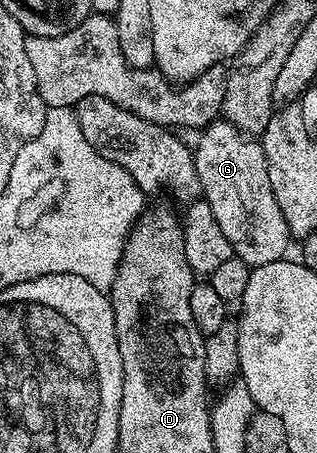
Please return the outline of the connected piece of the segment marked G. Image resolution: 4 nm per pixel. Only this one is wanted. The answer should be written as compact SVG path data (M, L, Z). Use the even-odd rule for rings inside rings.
M216 121L202 128L199 144L194 144L195 168L199 174L202 198L213 209L217 225L229 237L234 258L245 261L251 267L269 265L288 254L287 246L293 236L277 197L273 197L273 185L269 185L267 158L262 142L245 135L232 123Z

